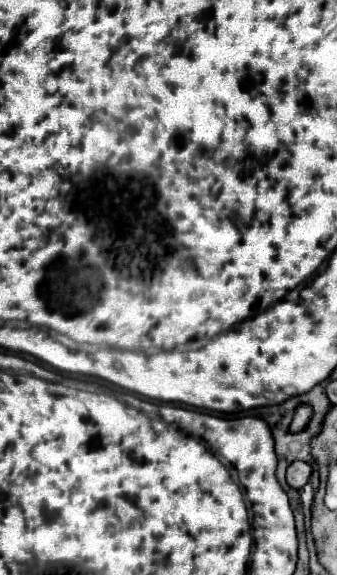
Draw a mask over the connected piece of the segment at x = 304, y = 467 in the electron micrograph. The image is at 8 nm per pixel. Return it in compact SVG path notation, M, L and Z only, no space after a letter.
M294 461L294 463L288 467L288 471L286 471L286 481L288 481L290 487L302 489L302 487L306 485L310 473L312 473L312 467L310 467L308 463L304 463L304 461Z

